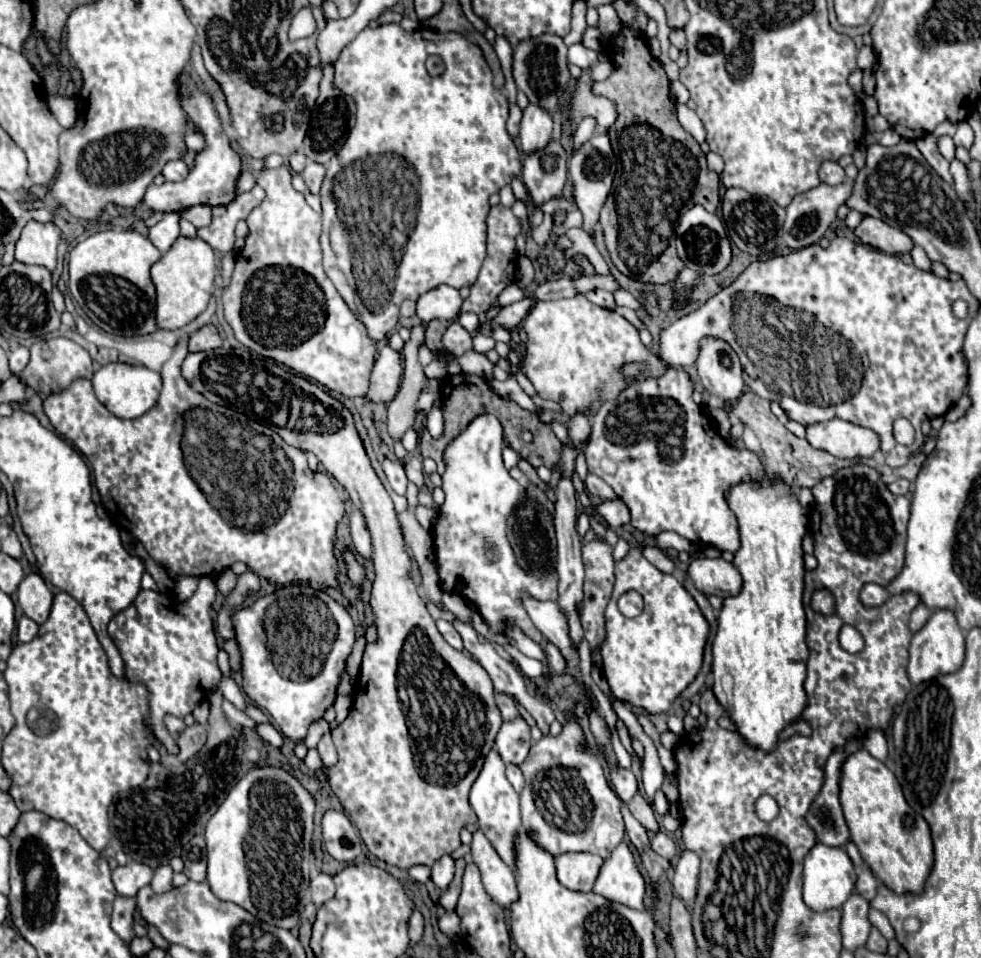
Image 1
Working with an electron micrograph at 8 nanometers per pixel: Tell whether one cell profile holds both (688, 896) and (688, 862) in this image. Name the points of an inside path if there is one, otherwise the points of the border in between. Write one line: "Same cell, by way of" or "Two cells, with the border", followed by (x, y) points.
Same cell, by way of (691, 874)

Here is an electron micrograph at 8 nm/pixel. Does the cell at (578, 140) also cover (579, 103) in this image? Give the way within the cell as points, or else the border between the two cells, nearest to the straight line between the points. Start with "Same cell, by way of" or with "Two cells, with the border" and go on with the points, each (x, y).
Two cells, with the border (570, 138), (575, 134), (581, 121), (584, 121), (587, 117), (592, 117), (592, 120), (596, 121), (596, 133)

